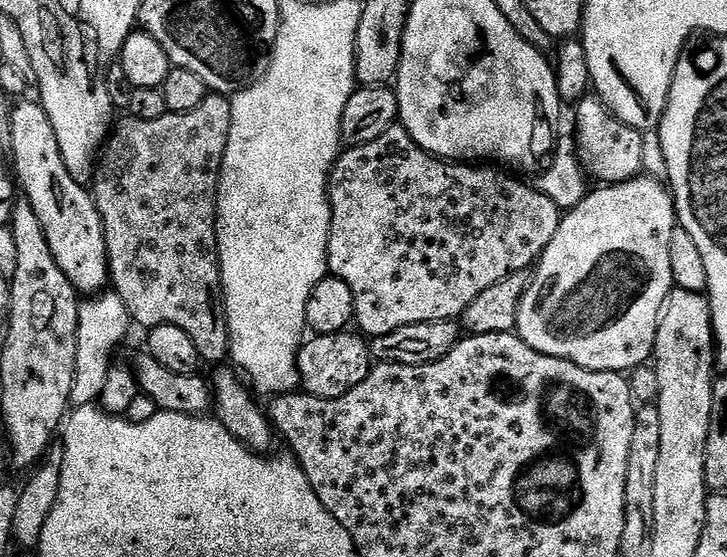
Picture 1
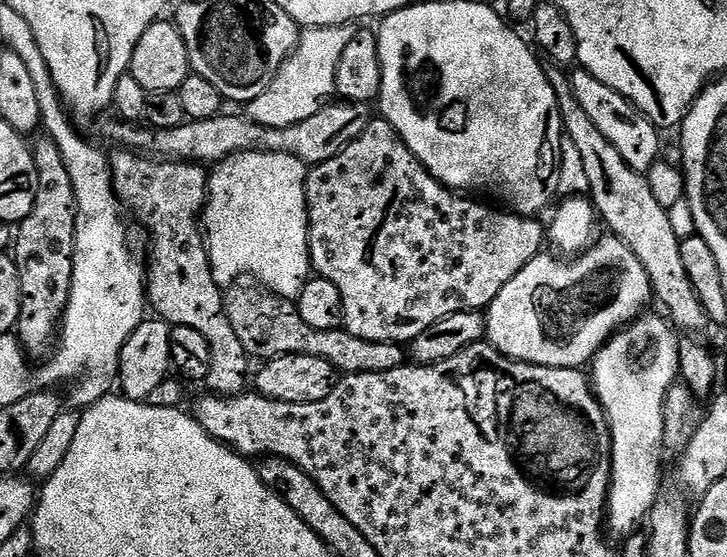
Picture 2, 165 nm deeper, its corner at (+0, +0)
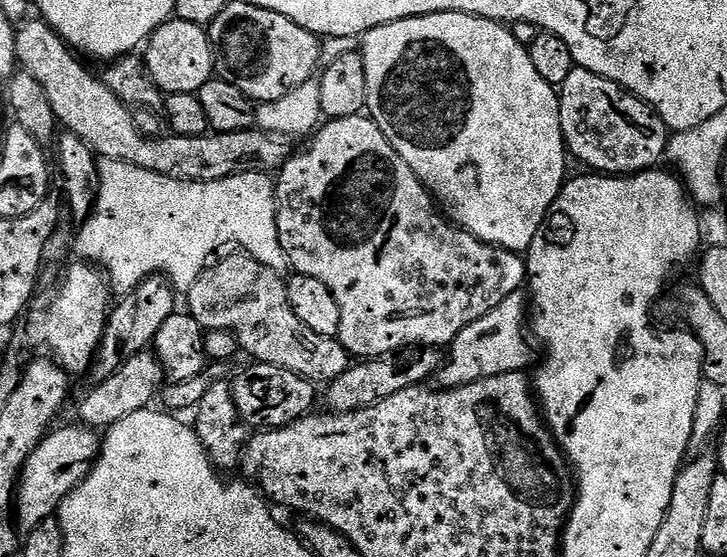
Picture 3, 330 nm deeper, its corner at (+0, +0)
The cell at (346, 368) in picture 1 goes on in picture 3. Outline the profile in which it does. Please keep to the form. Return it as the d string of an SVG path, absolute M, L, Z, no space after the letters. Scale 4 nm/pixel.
M252 362L249 365L245 372L238 373L236 380L231 381L238 414L249 429L281 428L313 411L312 403L316 400L317 388L313 381L278 366L259 362Z

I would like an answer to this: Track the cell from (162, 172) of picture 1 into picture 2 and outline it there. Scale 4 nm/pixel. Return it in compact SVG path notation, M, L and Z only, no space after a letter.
M116 150L116 153L111 153L110 163L112 165L112 185L116 191L116 196L120 199L121 205L129 213L136 215L136 220L142 227L148 231L148 236L152 239L152 245L148 248L148 256L146 255L146 300L159 319L171 326L190 326L190 330L198 330L198 334L202 334L202 338L206 338L206 342L210 342L210 354L212 361L210 362L210 374L206 381L207 391L217 396L239 396L245 391L250 384L250 368L248 372L248 363L250 357L242 346L242 342L238 340L238 335L234 332L234 327L230 324L230 318L227 317L227 306L225 304L225 293L218 286L218 282L214 282L214 274L210 266L210 258L208 257L208 245L206 243L206 232L202 227L202 213L204 206L208 202L208 178L210 175L209 169L203 164L194 164L183 160L165 160L163 158L153 158L148 154L141 154L136 150Z

